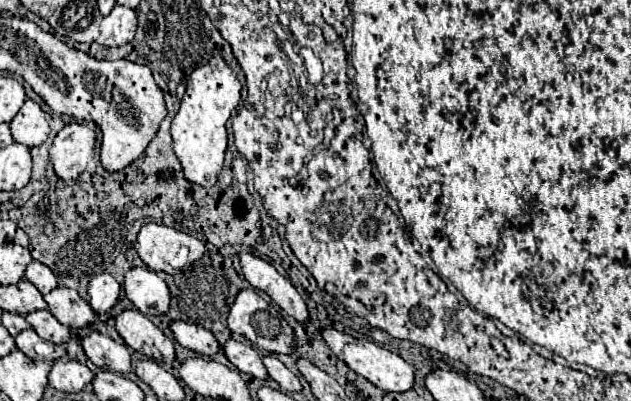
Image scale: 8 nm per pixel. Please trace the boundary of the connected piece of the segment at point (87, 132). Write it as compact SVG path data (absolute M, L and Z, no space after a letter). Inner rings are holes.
M77 121L67 123L57 133L49 149L49 159L53 163L55 173L63 181L77 179L79 173L85 171L87 163L95 155L95 141L97 141L97 133L85 123L77 123Z

